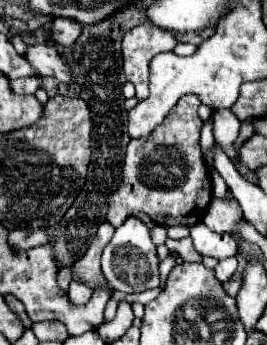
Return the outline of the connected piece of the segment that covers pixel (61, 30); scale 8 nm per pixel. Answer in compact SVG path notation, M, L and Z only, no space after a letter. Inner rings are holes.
M54 18L52 22L52 42L56 46L70 46L82 32L82 24L70 18Z

